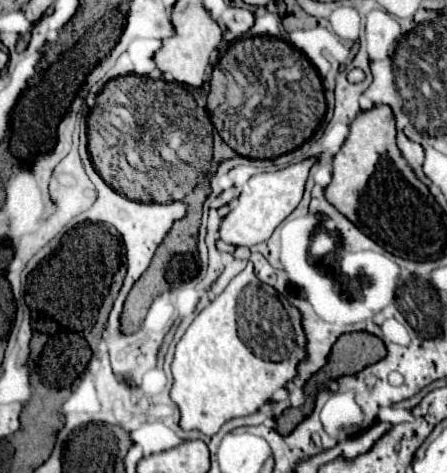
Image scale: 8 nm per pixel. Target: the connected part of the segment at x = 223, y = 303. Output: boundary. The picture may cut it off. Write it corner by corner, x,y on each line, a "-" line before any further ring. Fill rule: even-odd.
251,263
231,283
243,283
245,289
237,289
239,293
233,295
221,293
221,297
209,303
189,325
175,349
171,365
175,377
171,399
181,409
181,429
185,431
197,429
205,435
215,435
229,419
257,413
277,389
285,387
297,375
299,363
307,359
307,337
301,323
301,311
283,301
273,287
259,281

